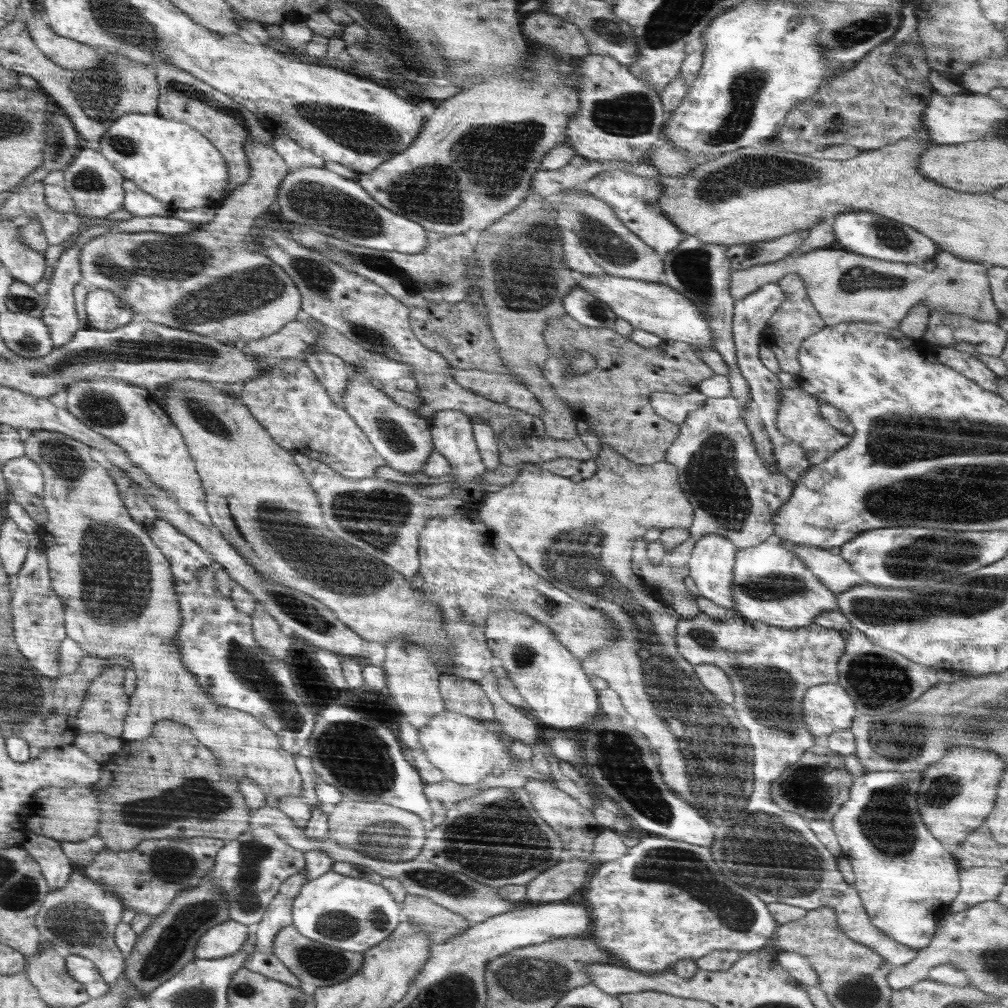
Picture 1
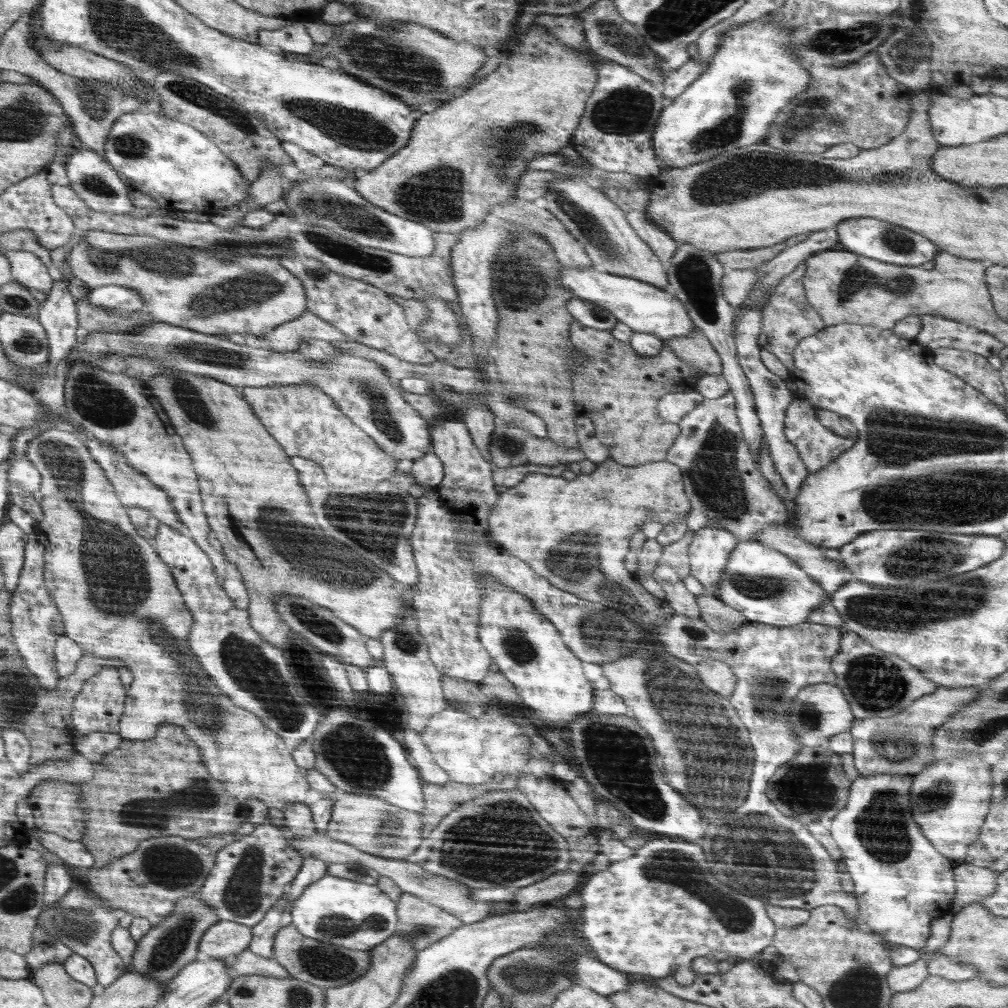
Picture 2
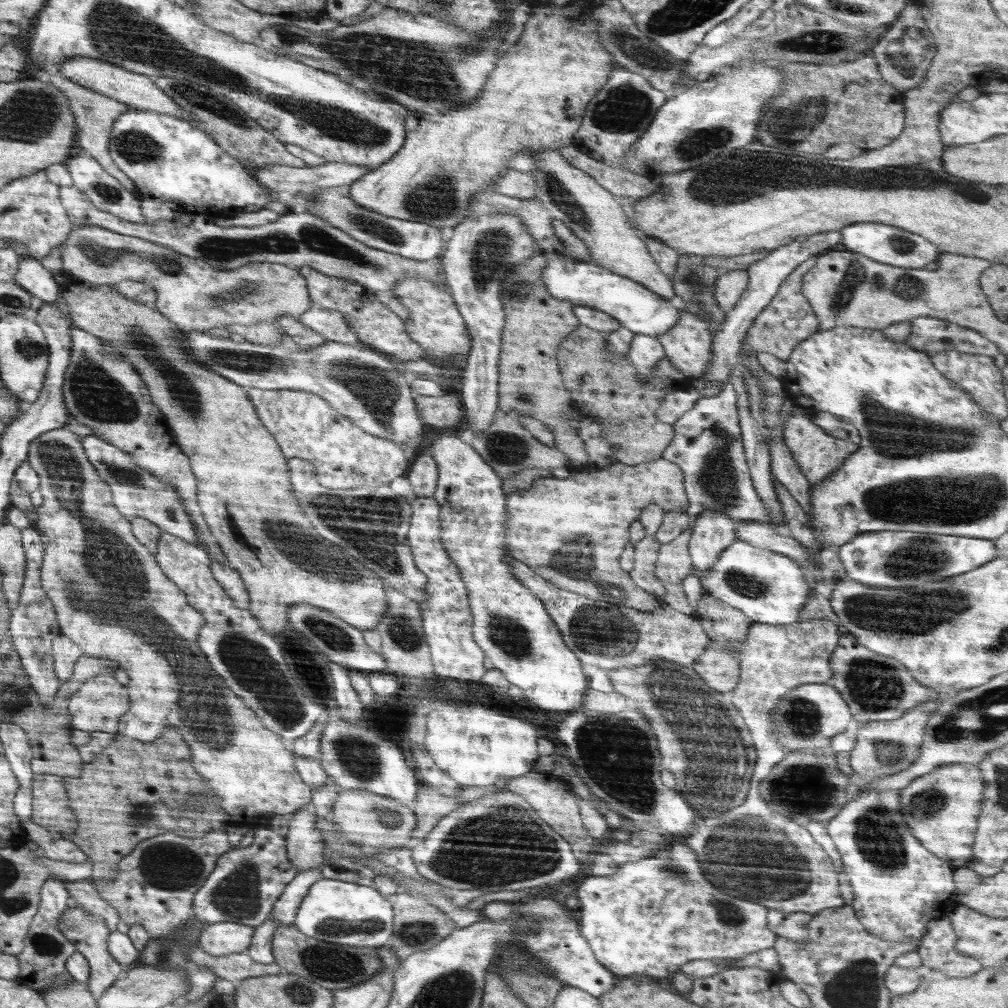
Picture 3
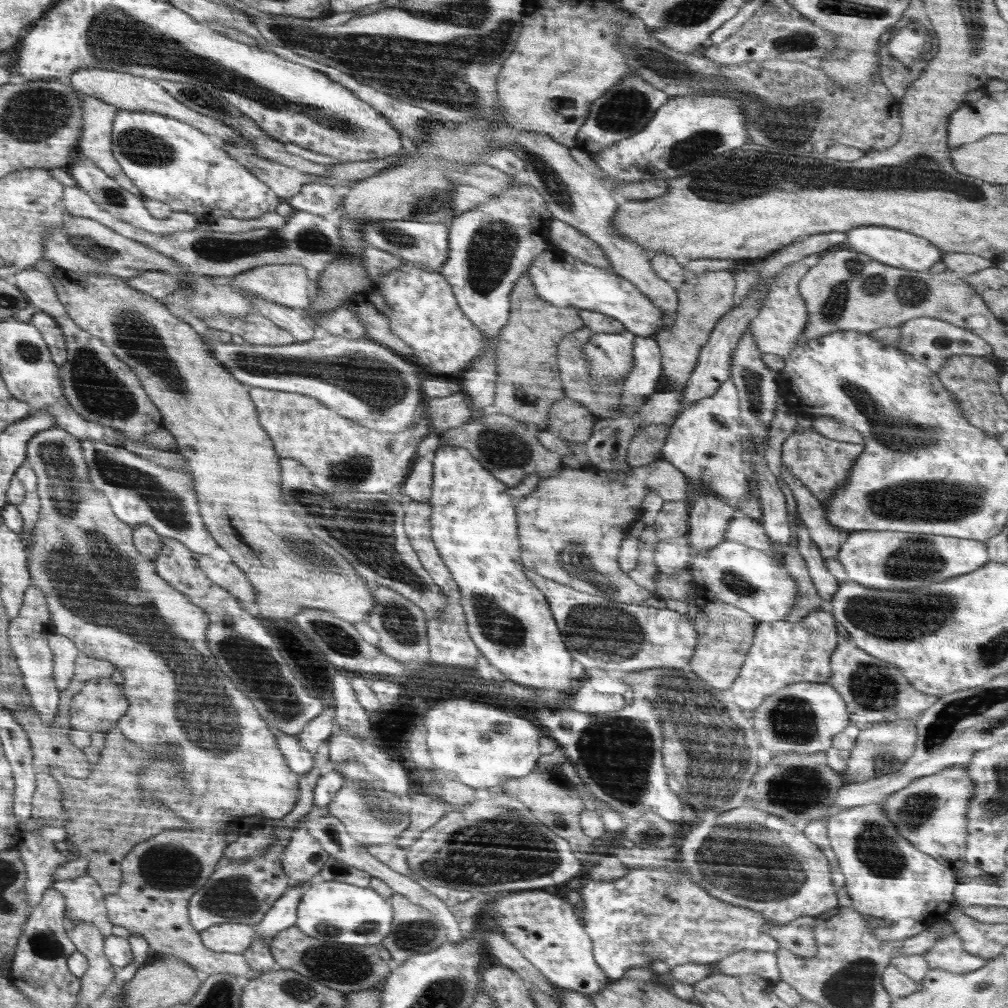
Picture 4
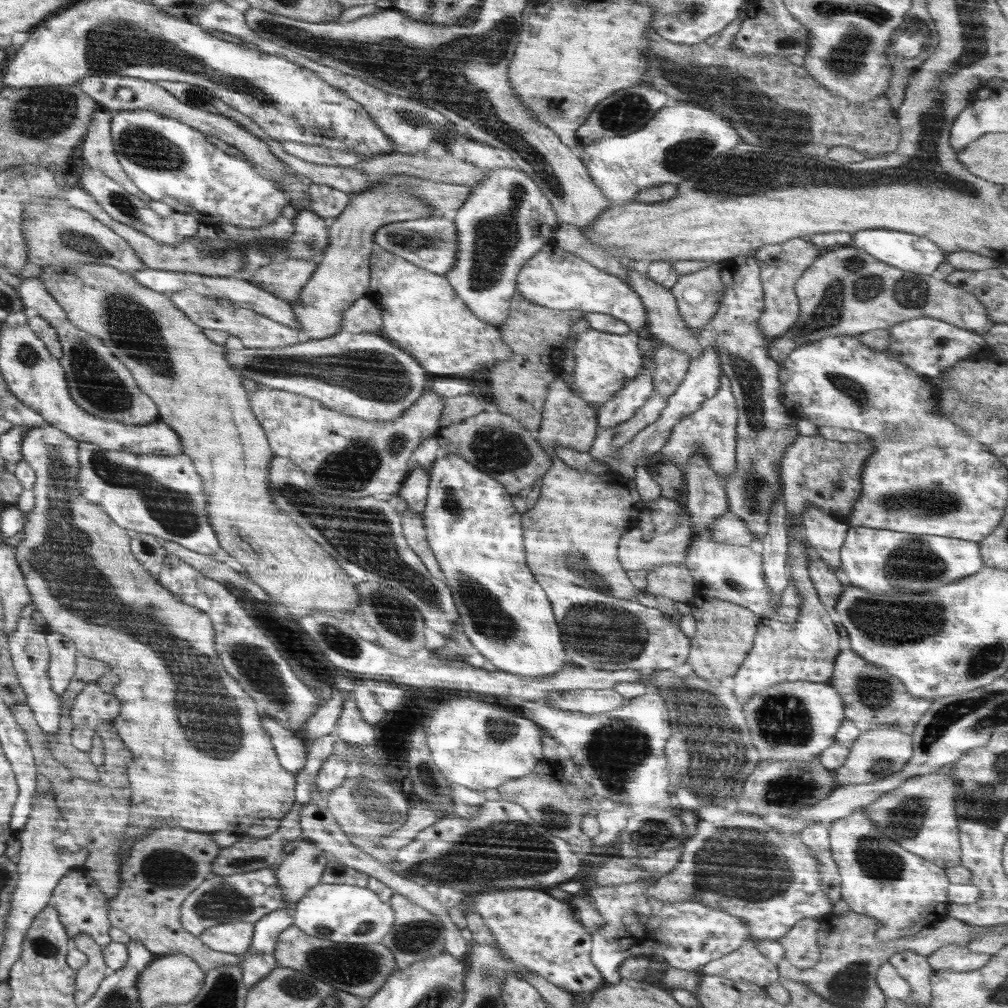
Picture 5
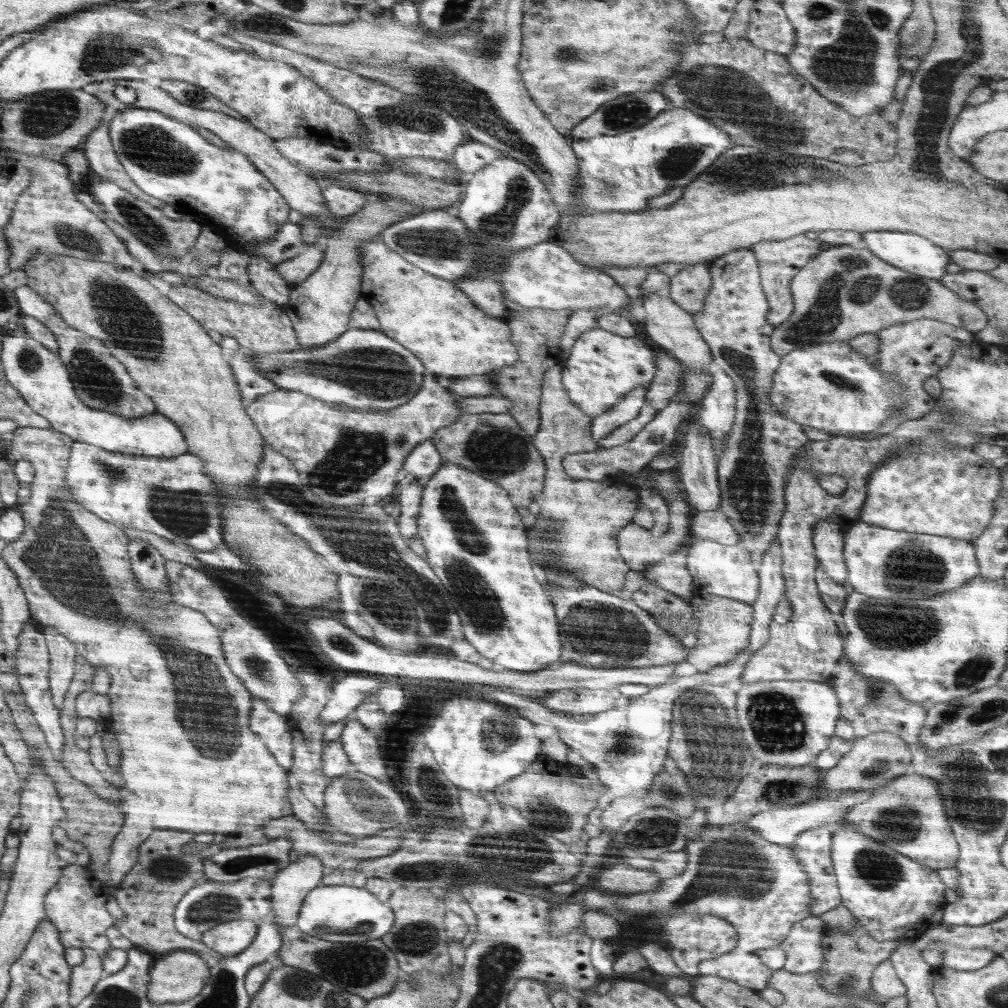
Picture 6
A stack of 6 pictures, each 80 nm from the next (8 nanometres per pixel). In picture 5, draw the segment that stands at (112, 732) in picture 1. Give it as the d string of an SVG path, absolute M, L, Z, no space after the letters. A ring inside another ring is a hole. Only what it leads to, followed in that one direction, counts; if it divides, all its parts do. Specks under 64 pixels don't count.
M98 681L88 683L72 706L72 725L90 726L95 730L106 720L114 720L120 712L120 702L112 692L104 692Z

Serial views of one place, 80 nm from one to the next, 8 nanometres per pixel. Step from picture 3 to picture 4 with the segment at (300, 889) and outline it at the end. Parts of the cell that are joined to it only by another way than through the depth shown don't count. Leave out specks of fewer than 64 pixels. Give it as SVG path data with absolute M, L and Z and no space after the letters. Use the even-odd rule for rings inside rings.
M291 884L289 889L266 912L262 922L257 924L256 936L269 944L275 934L294 926L297 919L297 908L307 886L308 884L304 886Z

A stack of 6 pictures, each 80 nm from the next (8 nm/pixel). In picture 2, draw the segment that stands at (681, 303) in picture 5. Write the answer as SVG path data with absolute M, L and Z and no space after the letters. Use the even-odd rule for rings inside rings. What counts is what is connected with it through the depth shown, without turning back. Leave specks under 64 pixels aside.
M756 269L727 270L722 280L720 280L720 288L722 288L724 300L736 310L746 302L748 295L752 293L756 280ZM699 330L687 336L676 336L665 340L678 360L684 360L690 368L702 371L704 375L720 375L723 371L720 356L712 343Z

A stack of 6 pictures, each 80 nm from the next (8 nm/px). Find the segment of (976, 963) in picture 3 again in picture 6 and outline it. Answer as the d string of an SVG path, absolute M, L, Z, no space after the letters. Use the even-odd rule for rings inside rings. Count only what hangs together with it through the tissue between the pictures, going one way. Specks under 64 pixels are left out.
M949 945L942 954L942 967L957 971L975 971L990 964L998 953L986 947L960 948Z

